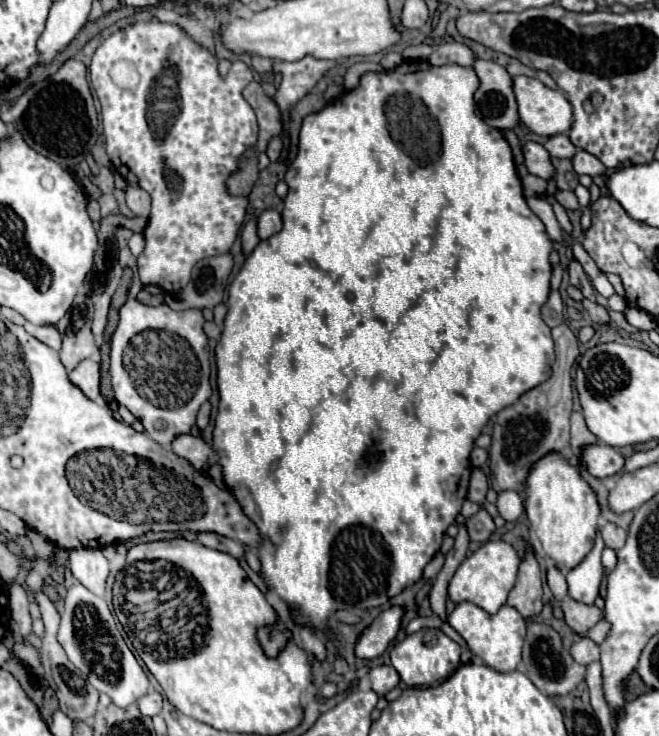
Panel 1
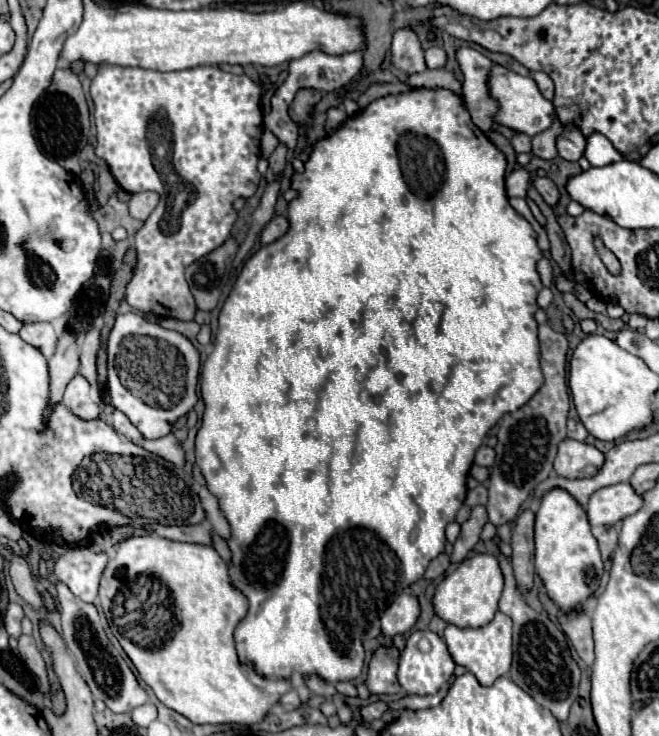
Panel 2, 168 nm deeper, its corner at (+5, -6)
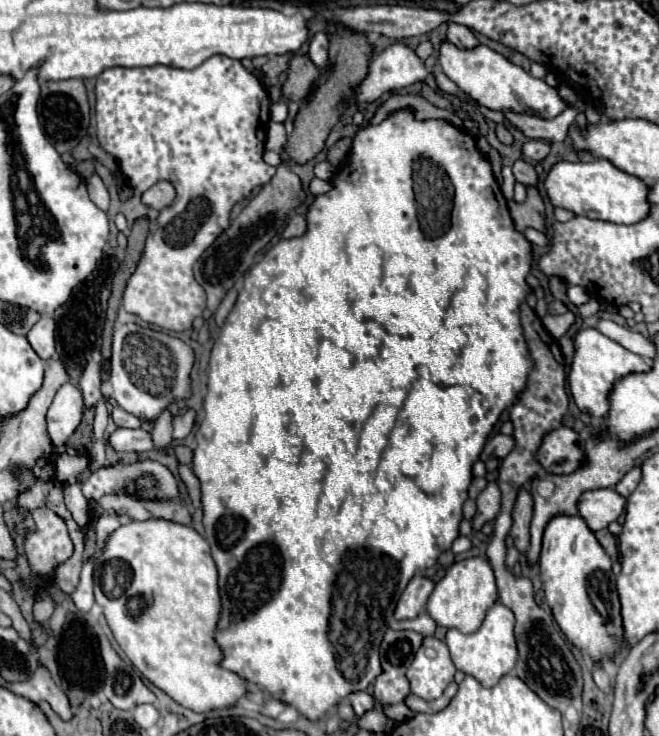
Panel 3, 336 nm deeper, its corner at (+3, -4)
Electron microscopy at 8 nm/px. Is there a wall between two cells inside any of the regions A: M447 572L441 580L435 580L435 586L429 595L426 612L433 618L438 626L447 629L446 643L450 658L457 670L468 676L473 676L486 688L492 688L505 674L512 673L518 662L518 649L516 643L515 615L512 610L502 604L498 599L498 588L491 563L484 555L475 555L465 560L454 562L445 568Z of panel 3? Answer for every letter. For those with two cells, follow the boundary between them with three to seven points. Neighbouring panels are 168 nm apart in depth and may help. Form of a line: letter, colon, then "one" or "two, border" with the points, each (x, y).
A: two, border (498, 599), (486, 611), (480, 625), (471, 633), (464, 633), (455, 627), (447, 629)

